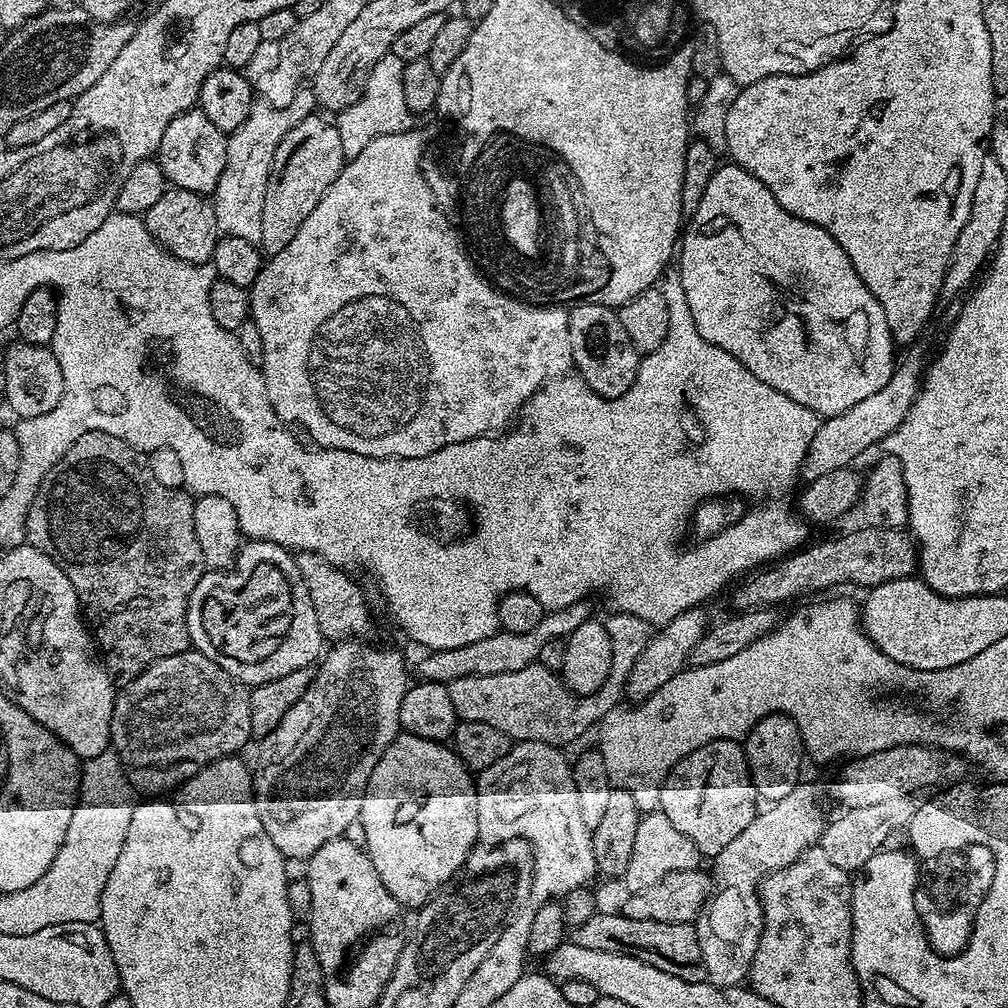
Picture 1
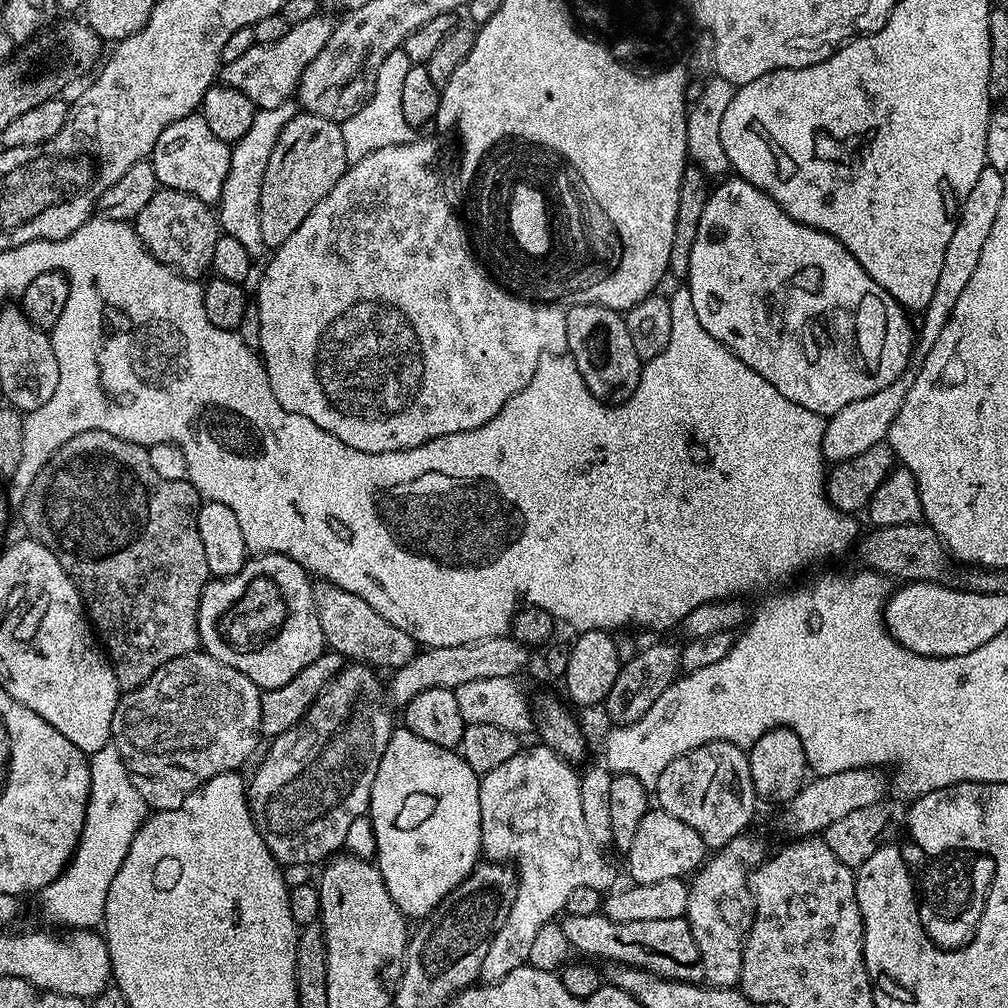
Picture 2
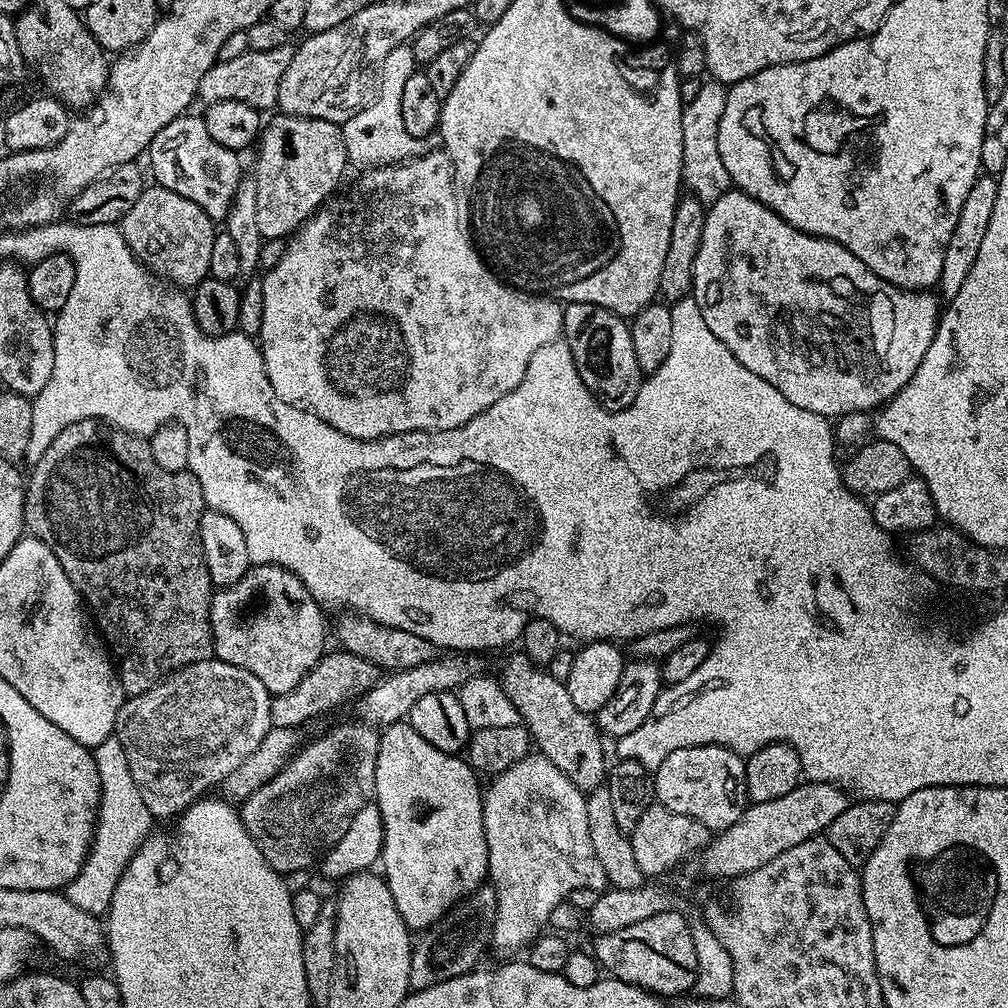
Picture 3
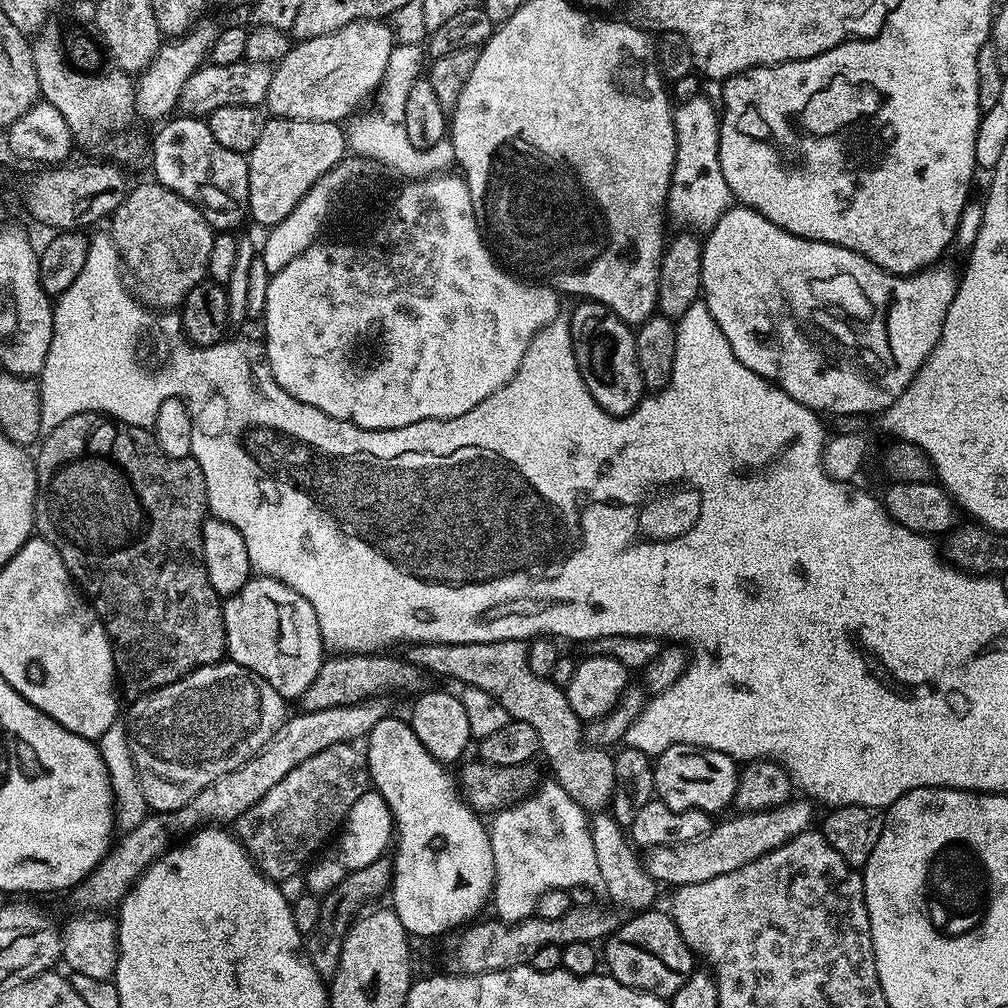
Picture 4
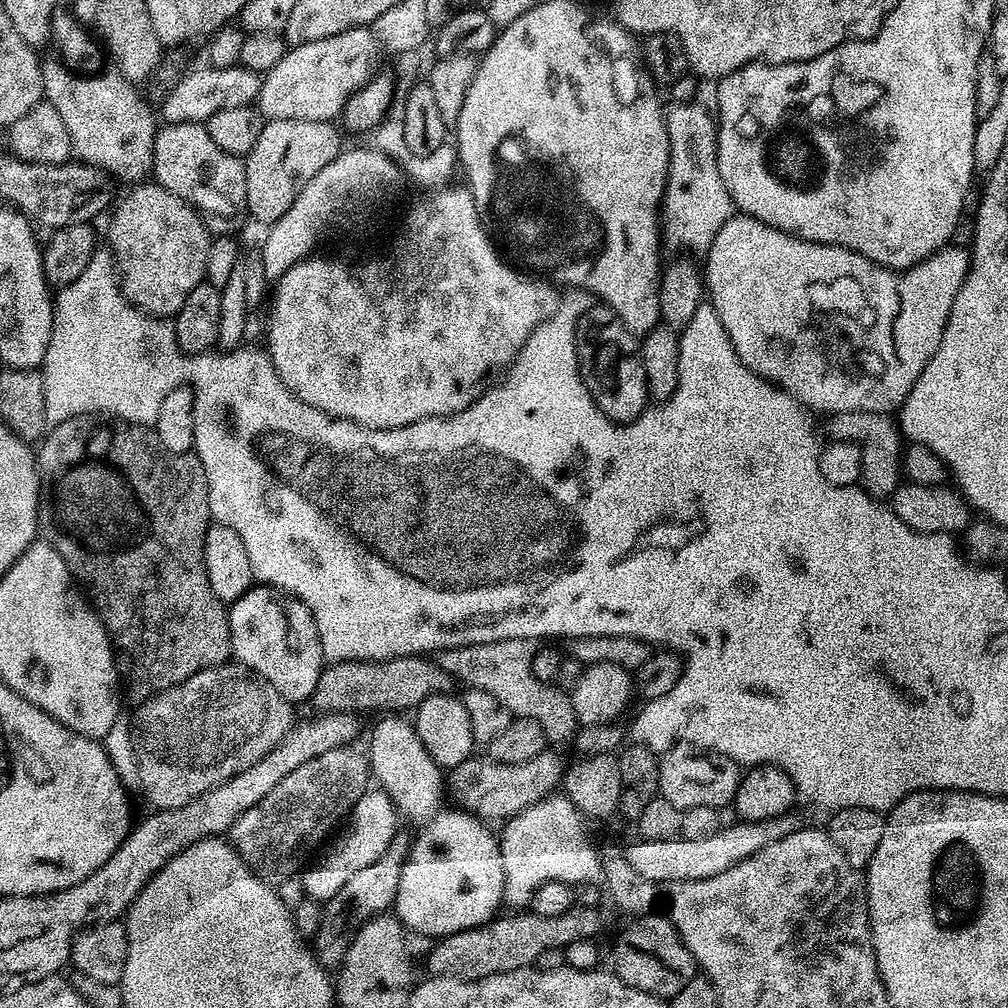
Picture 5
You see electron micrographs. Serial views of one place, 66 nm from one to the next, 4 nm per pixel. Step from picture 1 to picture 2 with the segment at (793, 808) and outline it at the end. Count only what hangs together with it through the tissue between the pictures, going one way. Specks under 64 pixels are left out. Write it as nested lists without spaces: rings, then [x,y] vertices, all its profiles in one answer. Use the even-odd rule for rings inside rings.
[[[748,835],[736,836],[726,846],[715,849],[688,884],[686,919],[694,934],[694,942],[698,942],[703,983],[714,988],[736,988],[740,983],[744,938],[752,925],[754,911],[748,878],[750,869],[766,859],[763,842]]]

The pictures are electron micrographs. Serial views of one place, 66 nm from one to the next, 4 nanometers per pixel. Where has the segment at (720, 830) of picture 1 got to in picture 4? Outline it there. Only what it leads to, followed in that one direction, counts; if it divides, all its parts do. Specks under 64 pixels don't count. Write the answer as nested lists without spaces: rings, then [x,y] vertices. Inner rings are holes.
[[[675,744],[655,757],[652,765],[655,795],[670,810],[702,810],[717,814],[723,808],[732,808],[736,799],[737,761],[726,754],[693,744]]]

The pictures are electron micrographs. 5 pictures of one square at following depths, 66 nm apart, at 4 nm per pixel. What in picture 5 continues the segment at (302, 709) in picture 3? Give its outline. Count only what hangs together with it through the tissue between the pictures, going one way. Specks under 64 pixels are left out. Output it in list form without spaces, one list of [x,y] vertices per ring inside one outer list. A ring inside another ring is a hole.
[[[396,656],[393,660],[347,660],[337,664],[329,663],[318,678],[318,686],[314,686],[314,694],[310,701],[317,713],[326,712],[380,712],[376,714],[404,714],[404,711],[415,710],[426,698],[443,696],[451,693],[454,686],[453,676],[446,674],[430,658],[419,656]]]

